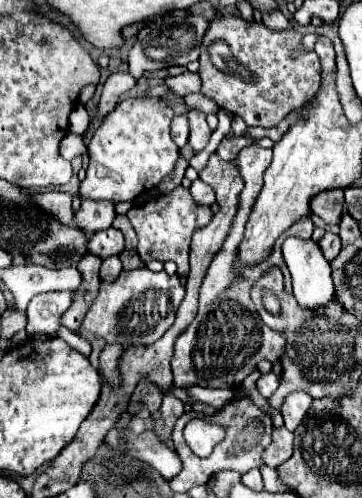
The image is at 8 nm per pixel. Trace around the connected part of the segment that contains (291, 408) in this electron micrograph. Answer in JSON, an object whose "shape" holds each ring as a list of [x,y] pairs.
{"shape":[[[301,390],[299,392],[291,392],[291,394],[285,396],[285,402],[281,406],[281,416],[285,420],[285,428],[287,430],[293,432],[301,424],[301,420],[305,416],[307,408],[311,406],[311,402],[313,402],[313,398],[307,392],[301,392]]]}

